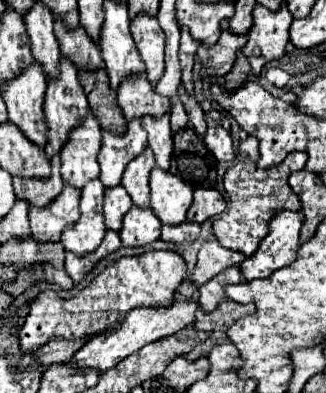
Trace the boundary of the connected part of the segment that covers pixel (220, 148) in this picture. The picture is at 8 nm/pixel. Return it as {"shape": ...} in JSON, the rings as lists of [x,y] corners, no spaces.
{"shape":[[[207,117],[207,133],[205,133],[203,141],[219,161],[233,161],[235,159],[231,133],[209,117]]]}

